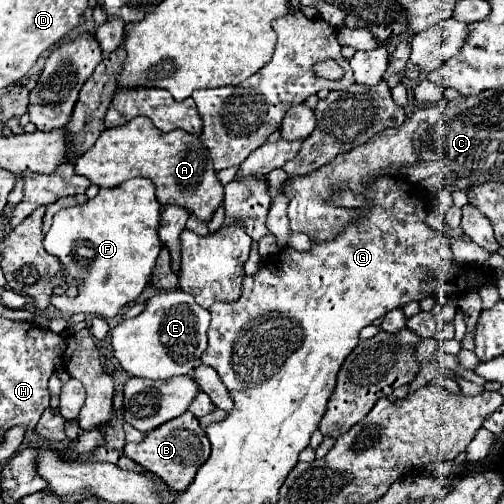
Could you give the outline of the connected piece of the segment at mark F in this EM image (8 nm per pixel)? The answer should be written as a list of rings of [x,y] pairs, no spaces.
[[[131,178],[115,188],[101,188],[99,194],[73,208],[65,208],[53,216],[51,230],[45,234],[45,250],[59,258],[63,270],[81,282],[79,296],[75,298],[53,298],[51,304],[59,308],[61,318],[67,320],[67,328],[73,326],[71,316],[75,314],[93,314],[99,318],[113,318],[117,316],[127,304],[135,302],[137,296],[143,292],[147,282],[151,280],[151,272],[155,260],[161,250],[161,242],[157,242],[157,228],[161,220],[161,206],[155,198],[155,186],[147,178]]]

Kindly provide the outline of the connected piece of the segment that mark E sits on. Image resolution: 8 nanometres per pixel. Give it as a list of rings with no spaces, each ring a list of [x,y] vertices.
[[[161,290],[147,300],[145,310],[131,320],[123,320],[111,330],[113,354],[121,368],[139,378],[167,380],[173,376],[191,374],[201,364],[201,354],[207,348],[207,328],[211,314],[201,308],[191,294],[177,290]]]

